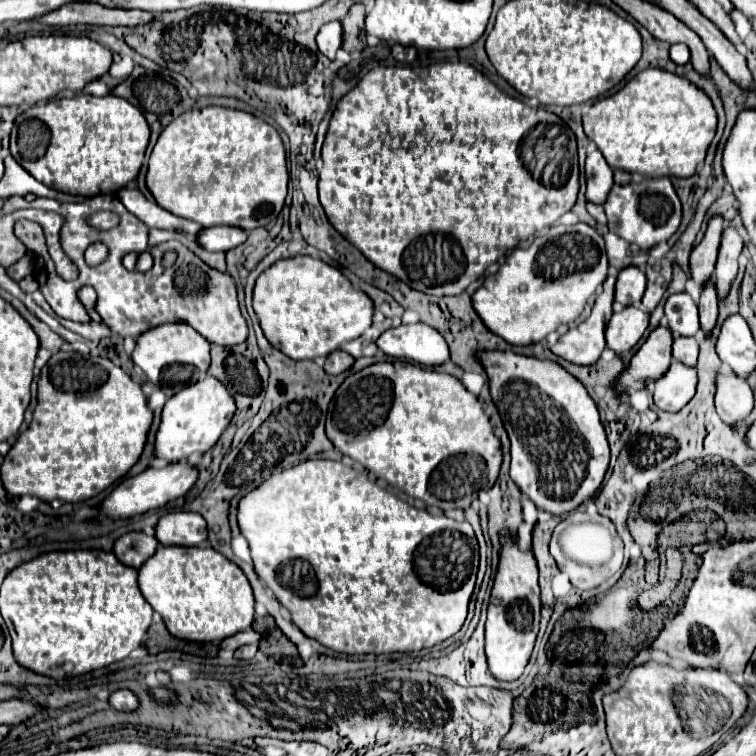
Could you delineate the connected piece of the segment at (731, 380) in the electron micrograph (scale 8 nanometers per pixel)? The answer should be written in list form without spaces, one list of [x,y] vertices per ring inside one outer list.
[[[719,372],[717,374],[717,394],[715,406],[719,418],[733,428],[737,422],[745,420],[753,408],[753,392],[747,380],[735,376],[733,372]]]

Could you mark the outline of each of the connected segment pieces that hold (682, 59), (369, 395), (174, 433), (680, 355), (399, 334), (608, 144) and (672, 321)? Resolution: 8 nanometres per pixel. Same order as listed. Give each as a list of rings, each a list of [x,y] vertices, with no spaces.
[[[675,44],[671,46],[671,60],[675,64],[687,64],[689,62],[689,48],[685,44]]]
[[[407,360],[379,362],[347,376],[329,404],[325,430],[335,448],[361,462],[377,478],[441,510],[469,508],[479,490],[493,488],[503,460],[501,442],[493,434],[481,400],[455,376],[423,370]]]
[[[205,376],[203,380],[183,388],[183,392],[169,398],[163,408],[161,426],[155,440],[155,456],[165,458],[167,462],[179,462],[187,460],[193,452],[207,452],[229,426],[235,410],[235,398],[215,376]]]
[[[677,338],[673,342],[673,360],[687,366],[697,366],[697,354],[699,344],[695,338]]]
[[[423,322],[389,328],[379,336],[377,346],[389,356],[409,358],[427,366],[439,366],[449,358],[449,348],[443,336]]]
[[[649,68],[639,72],[613,96],[597,100],[583,116],[583,128],[587,138],[597,144],[597,148],[603,152],[607,164],[613,170],[621,168],[627,172],[639,172],[649,178],[659,176],[689,178],[697,172],[697,166],[703,164],[707,148],[715,138],[717,112],[711,104],[711,98],[687,78],[681,78],[661,68]]]
[[[687,292],[673,294],[665,302],[665,318],[673,336],[695,336],[699,332],[697,304]]]

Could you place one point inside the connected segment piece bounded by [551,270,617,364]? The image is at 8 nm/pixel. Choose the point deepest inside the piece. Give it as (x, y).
(584, 345)

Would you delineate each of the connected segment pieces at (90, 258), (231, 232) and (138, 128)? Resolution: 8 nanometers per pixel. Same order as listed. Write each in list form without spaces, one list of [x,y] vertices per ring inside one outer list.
[[[93,244],[93,246],[89,246],[87,252],[85,252],[85,260],[87,260],[87,264],[91,264],[91,266],[103,262],[105,258],[107,258],[107,248],[105,248],[103,244]]]
[[[213,226],[213,228],[203,228],[199,232],[199,244],[211,252],[229,252],[241,246],[245,240],[247,232],[243,232],[243,228]]]
[[[77,94],[71,98],[57,98],[47,104],[35,104],[23,114],[23,122],[19,128],[19,152],[21,158],[17,160],[33,178],[47,184],[49,188],[79,194],[79,196],[97,196],[121,190],[125,184],[133,182],[143,166],[145,150],[149,146],[149,124],[145,116],[119,96],[91,96],[91,94]]]

